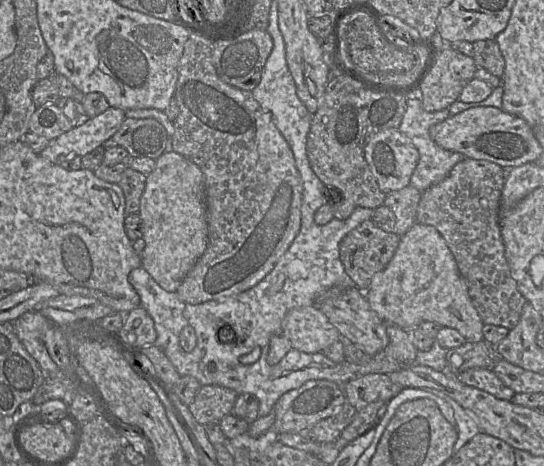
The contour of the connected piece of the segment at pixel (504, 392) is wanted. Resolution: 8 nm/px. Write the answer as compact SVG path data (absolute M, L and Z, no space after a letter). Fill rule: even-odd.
M470 368L457 373L455 377L463 384L488 392L500 400L510 401L515 394L495 375L492 369Z

